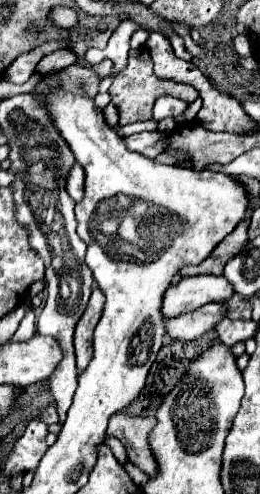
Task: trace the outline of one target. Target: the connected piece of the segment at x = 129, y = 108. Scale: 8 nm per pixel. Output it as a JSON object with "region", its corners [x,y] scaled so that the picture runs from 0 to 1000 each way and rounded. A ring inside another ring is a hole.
{"region":[[[562,95],[546,99],[508,99],[492,107],[492,132],[438,156],[431,176],[423,176],[423,196],[431,209],[446,213],[458,229],[454,253],[488,253],[527,245],[565,245],[581,241],[592,204],[623,192],[654,192],[677,200],[731,200],[746,204],[762,196],[762,184],[738,172],[685,168],[685,164],[646,164],[646,160],[608,160],[585,144],[585,119]]]}

